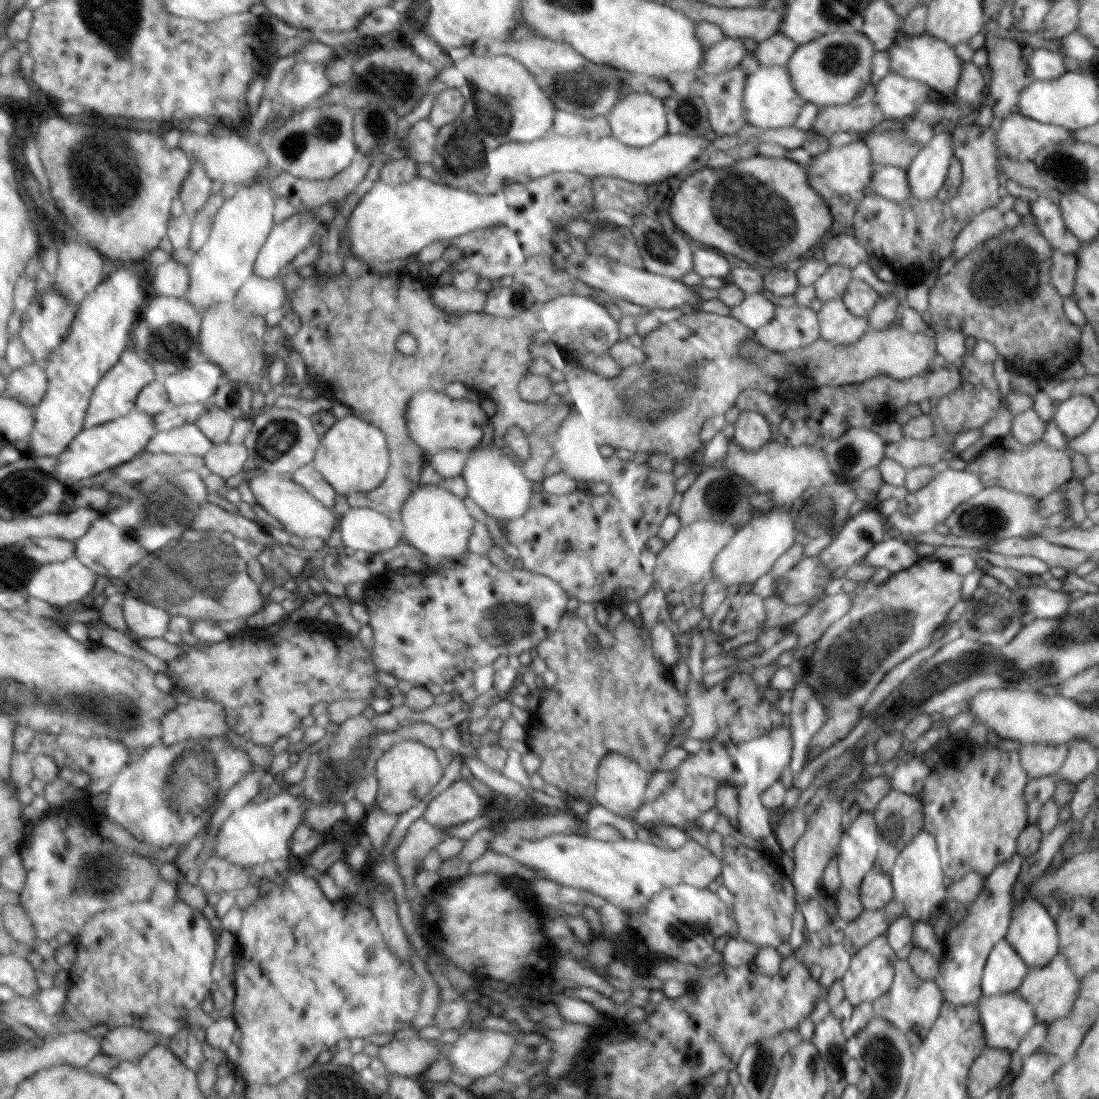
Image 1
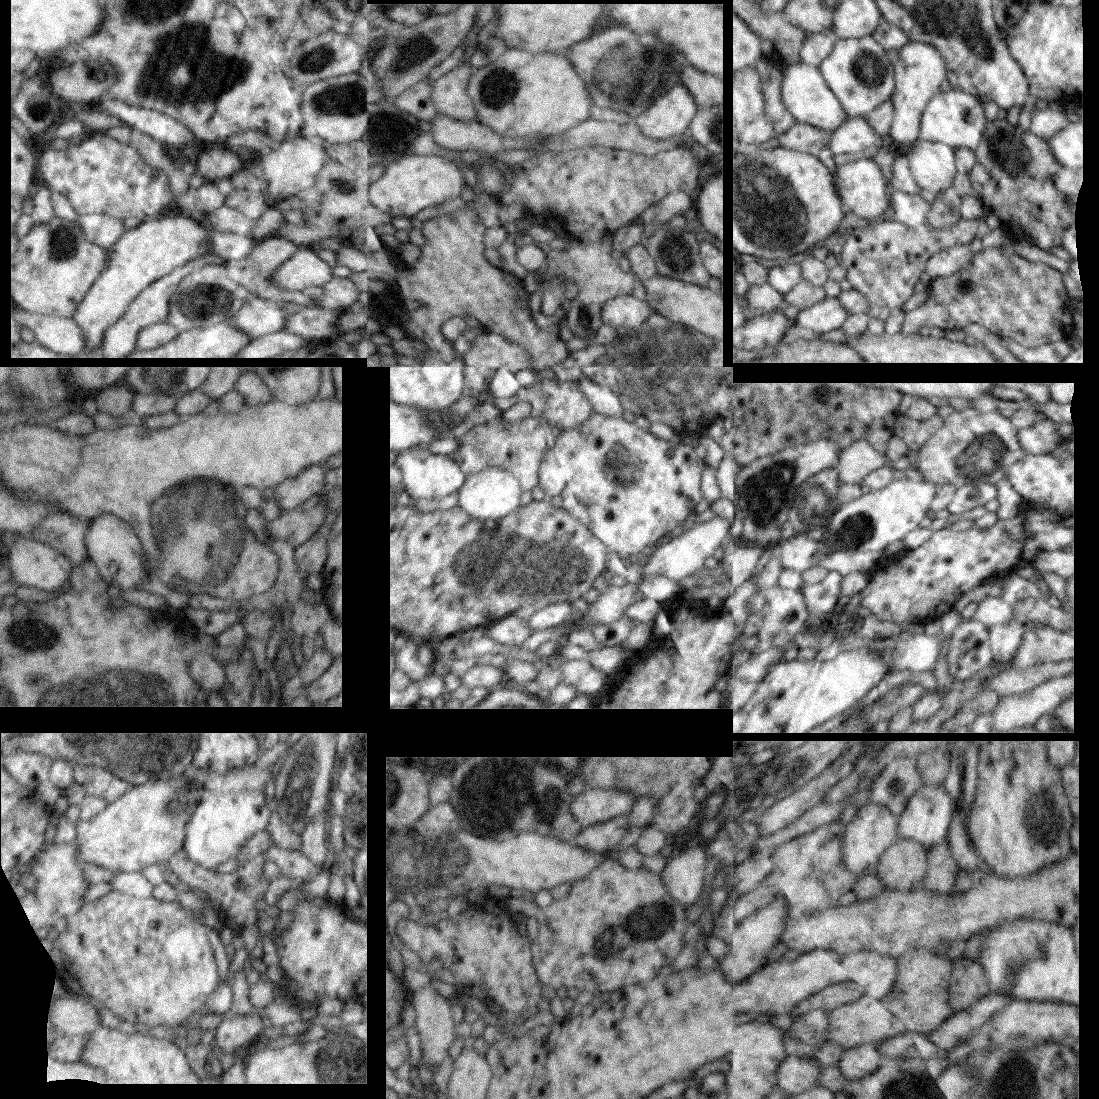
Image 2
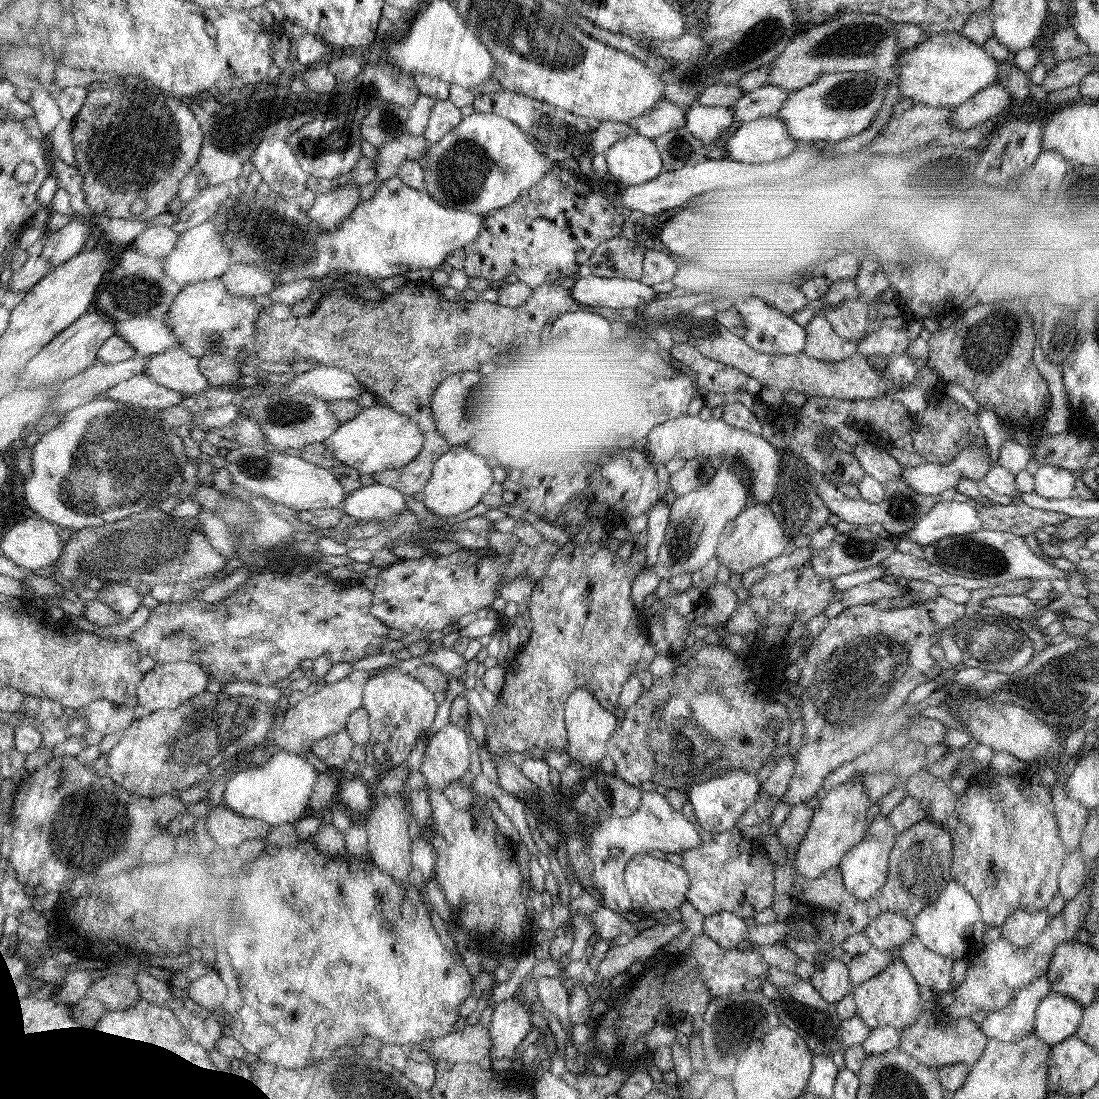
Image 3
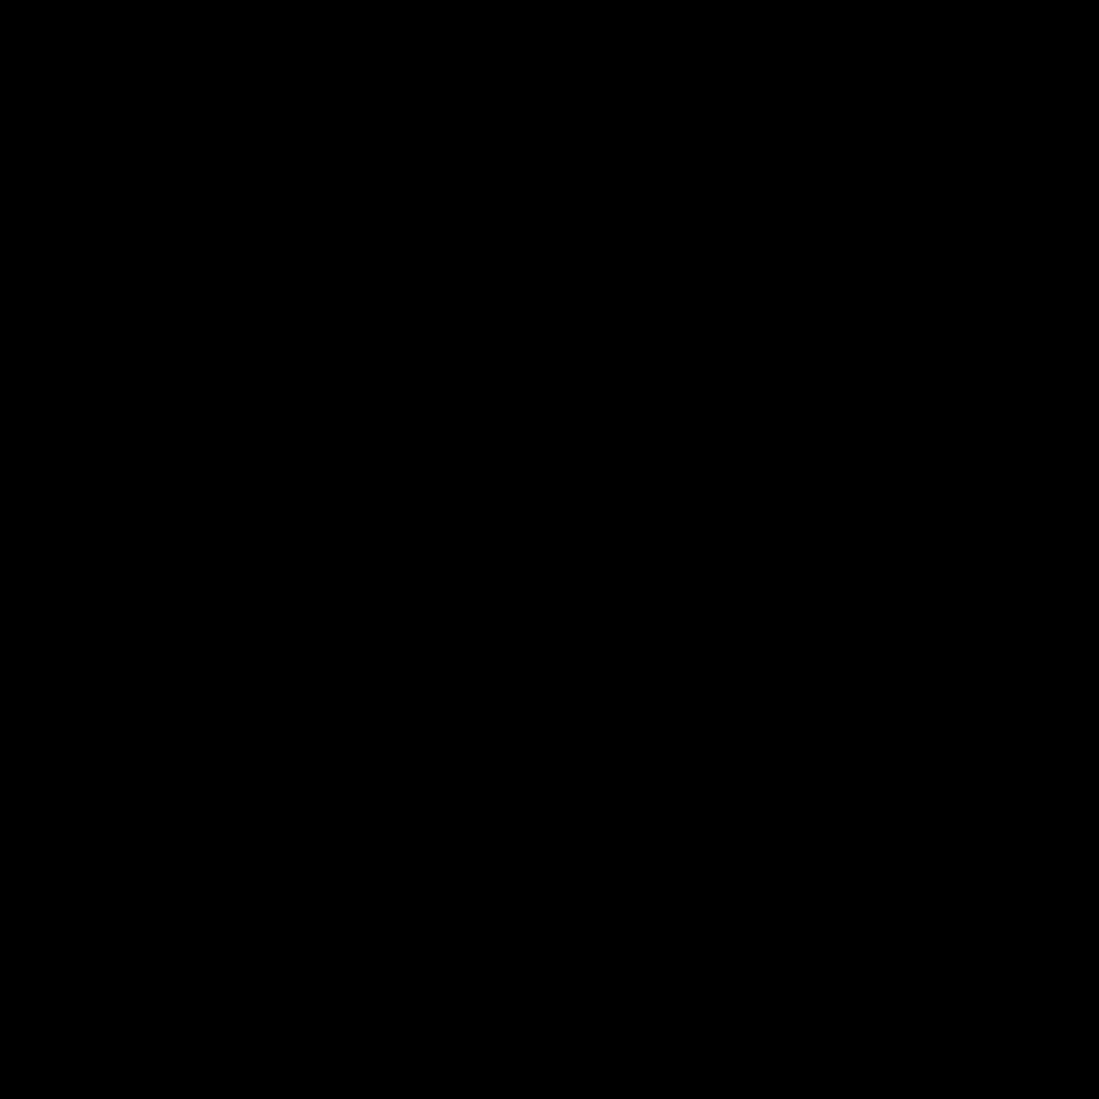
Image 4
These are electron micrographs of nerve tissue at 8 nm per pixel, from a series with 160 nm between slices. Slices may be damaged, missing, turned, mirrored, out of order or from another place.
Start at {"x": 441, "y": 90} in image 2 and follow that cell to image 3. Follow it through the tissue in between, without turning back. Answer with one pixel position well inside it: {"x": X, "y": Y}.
{"x": 444, "y": 117}

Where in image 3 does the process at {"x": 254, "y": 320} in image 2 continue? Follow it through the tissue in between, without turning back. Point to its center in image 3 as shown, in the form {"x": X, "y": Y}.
{"x": 150, "y": 336}

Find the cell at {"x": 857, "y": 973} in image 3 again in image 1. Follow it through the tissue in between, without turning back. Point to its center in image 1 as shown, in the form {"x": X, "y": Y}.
{"x": 869, "y": 924}

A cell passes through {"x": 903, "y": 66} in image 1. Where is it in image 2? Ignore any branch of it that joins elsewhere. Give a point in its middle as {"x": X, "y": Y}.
{"x": 954, "y": 119}

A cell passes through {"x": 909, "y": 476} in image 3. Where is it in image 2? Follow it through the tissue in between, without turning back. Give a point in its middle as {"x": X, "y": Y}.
{"x": 859, "y": 460}

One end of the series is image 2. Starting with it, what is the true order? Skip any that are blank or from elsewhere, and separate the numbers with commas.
2, 1, 3

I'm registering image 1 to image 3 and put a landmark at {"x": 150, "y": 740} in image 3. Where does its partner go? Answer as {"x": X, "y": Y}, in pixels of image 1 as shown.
{"x": 164, "y": 781}

